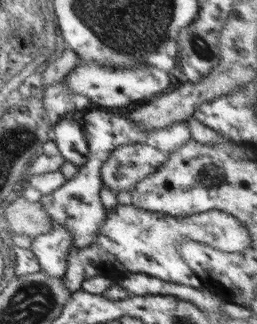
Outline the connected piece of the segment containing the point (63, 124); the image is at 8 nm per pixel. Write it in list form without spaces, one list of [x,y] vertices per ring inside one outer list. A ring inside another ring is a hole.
[[[72,115],[59,118],[51,130],[51,135],[65,161],[77,166],[83,166],[87,162],[88,144],[84,126],[79,120],[74,120]]]

